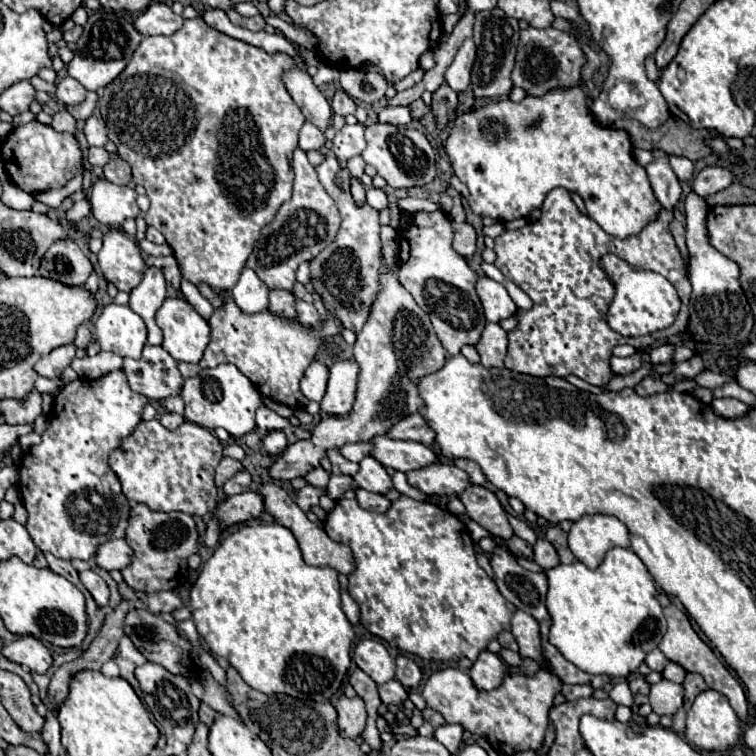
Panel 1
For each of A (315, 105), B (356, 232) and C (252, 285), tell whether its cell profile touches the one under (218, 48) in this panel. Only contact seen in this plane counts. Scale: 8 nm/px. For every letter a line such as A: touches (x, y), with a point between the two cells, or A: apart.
A: touches (290, 94)
B: apart
C: touches (236, 281)

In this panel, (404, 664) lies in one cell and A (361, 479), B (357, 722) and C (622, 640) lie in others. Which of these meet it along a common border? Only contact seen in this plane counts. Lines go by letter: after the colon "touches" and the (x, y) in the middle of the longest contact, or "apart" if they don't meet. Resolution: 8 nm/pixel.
A: apart
B: apart
C: apart

